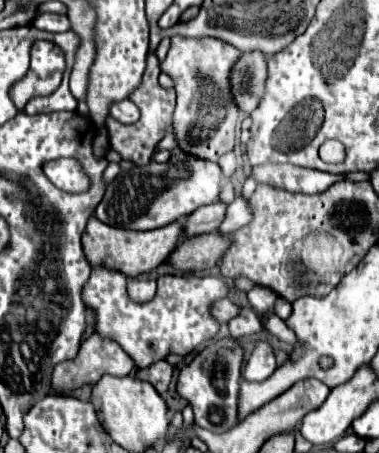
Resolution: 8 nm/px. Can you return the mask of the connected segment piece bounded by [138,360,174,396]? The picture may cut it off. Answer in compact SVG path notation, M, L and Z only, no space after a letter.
M160 360L160 362L156 362L156 364L152 364L152 366L144 368L144 370L140 370L138 378L144 380L144 382L150 382L158 390L158 394L164 396L166 390L168 390L168 386L170 386L170 382L172 382L172 374L174 374L172 366L166 360Z

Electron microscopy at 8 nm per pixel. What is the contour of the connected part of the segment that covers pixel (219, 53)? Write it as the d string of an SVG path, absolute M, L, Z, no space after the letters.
M172 38L172 46L162 62L162 72L166 72L174 80L174 90L178 94L178 104L174 110L174 132L178 136L178 146L188 154L216 162L222 154L234 150L240 110L232 98L230 70L240 56L242 52L238 48L218 38Z

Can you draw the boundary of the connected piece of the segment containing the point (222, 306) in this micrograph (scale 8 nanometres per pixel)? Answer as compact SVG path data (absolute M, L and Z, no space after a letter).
M218 300L212 306L212 314L220 322L230 322L234 316L240 314L240 308L234 302L230 302L230 300Z

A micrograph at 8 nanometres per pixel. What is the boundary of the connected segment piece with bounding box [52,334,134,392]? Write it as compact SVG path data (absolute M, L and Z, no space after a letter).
M92 334L90 338L86 338L80 346L80 352L74 360L68 360L68 362L62 362L54 368L52 372L52 386L56 390L62 390L62 392L68 392L76 386L82 386L82 384L96 384L104 374L110 374L110 376L128 376L130 372L134 370L134 362L132 358L112 340L104 340L100 338L98 334Z

